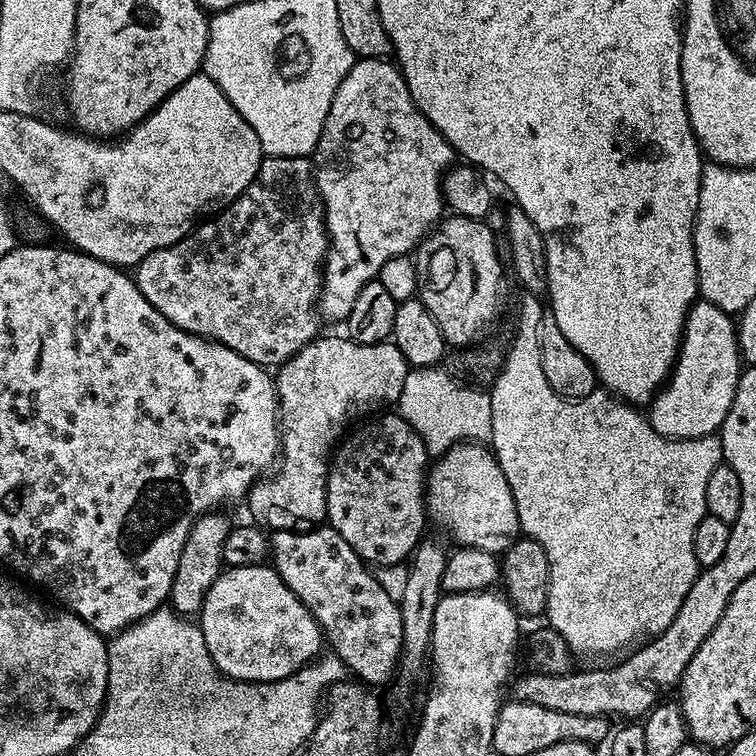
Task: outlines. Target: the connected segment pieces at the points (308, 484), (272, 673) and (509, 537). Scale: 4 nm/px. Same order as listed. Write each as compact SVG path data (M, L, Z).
M343 335L323 336L311 340L298 354L279 365L277 372L280 373L275 373L274 376L276 401L280 404L280 454L278 467L275 469L277 472L276 476L269 475L257 480L246 497L246 505L248 504L256 519L253 521L268 530L296 530L327 517L326 484L330 453L345 435L344 427L363 412L372 412L383 404L395 405L402 394L403 383L406 382L410 369L408 359L396 349L395 343L356 344Z
M267 563L225 567L202 602L198 623L214 666L228 679L244 680L248 684L273 684L275 680L285 680L287 676L296 675L299 668L311 664L321 655L326 644L320 623L290 590L290 586L282 582L275 567Z
M457 443L429 467L426 512L465 548L503 554L521 535L510 482L506 482L495 452L483 443Z

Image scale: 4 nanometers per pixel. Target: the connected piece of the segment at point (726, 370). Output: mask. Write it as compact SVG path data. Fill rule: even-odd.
M699 299L688 311L681 336L680 352L671 376L649 405L649 424L656 433L671 440L696 440L719 431L737 390L737 382L742 371L742 359L738 349L737 327L731 315L722 311L706 299Z

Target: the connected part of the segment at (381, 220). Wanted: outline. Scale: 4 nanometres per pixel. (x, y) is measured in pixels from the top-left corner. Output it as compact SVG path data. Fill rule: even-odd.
M366 58L357 59L350 74L342 78L342 86L338 86L334 102L330 102L330 114L326 114L316 151L310 159L316 189L324 204L324 225L328 227L328 255L322 269L318 312L325 321L344 322L362 286L377 279L390 258L409 255L439 225L446 212L441 181L446 170L453 167L454 153L450 142L414 106L399 67L388 58Z

